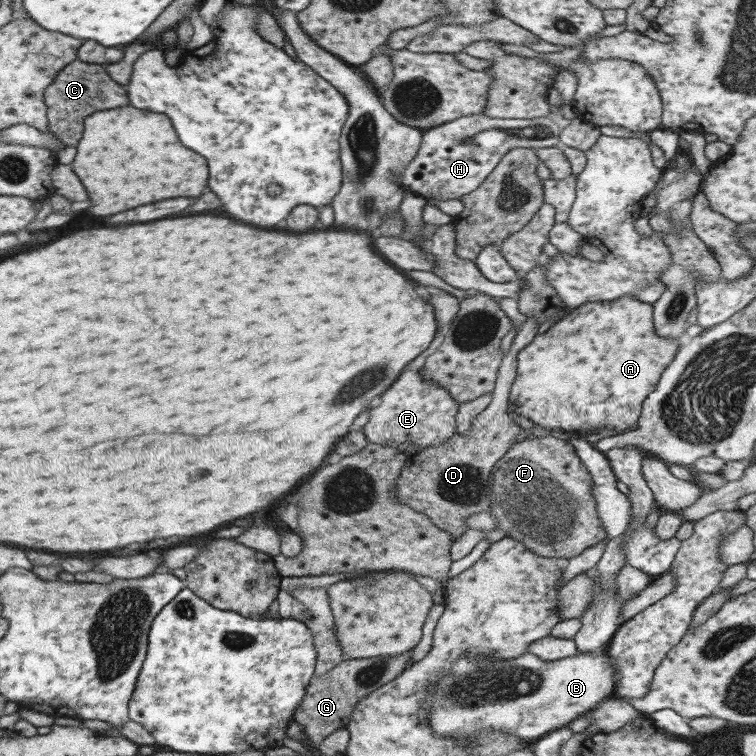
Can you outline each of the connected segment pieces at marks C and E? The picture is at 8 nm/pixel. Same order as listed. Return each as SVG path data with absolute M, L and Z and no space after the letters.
M73 60L55 75L51 84L44 90L48 130L65 146L75 146L81 138L84 118L97 110L107 110L129 104L127 92L121 84L113 82L105 70L105 65L87 64Z
M405 370L399 378L381 394L381 402L369 410L363 436L373 444L396 447L398 444L414 444L414 454L423 448L437 446L456 432L455 414L458 402L432 380L424 380L419 371Z

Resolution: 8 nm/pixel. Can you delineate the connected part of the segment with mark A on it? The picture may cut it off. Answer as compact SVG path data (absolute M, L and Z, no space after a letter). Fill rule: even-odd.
M625 294L625 296L615 298L615 300L599 300L599 302L588 302L579 305L575 309L570 310L560 320L554 322L545 332L535 335L527 346L524 346L517 352L515 358L516 376L511 384L507 402L513 405L511 411L524 416L537 427L543 427L544 429L561 428L561 430L565 430L579 437L589 434L589 432L592 432L596 428L608 428L616 431L614 434L623 433L624 429L638 422L641 403L655 389L659 375L661 375L666 366L671 362L672 356L677 352L678 345L682 340L677 338L671 340L671 338L657 336L653 332L652 326L652 305L637 300L635 296Z

